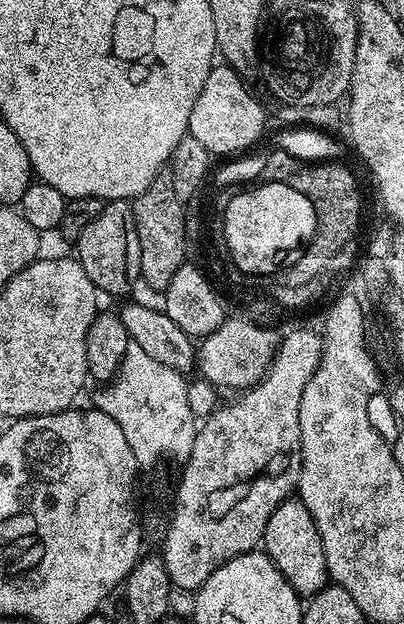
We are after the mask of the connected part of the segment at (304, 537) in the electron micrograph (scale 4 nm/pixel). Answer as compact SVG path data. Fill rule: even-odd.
M298 498L283 500L270 514L270 522L266 522L262 551L278 566L282 578L290 582L290 586L301 598L310 598L318 594L330 583L326 566L326 550L322 550L322 538L318 534L318 526L314 526L314 518L310 518L310 510Z

